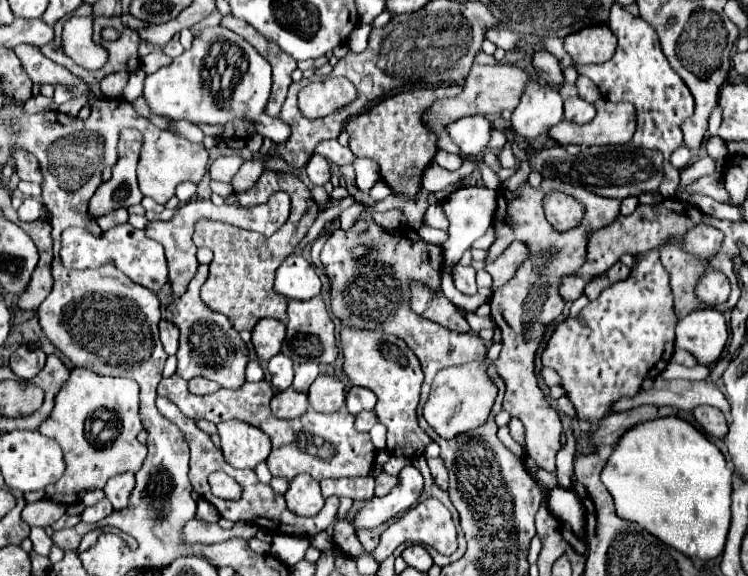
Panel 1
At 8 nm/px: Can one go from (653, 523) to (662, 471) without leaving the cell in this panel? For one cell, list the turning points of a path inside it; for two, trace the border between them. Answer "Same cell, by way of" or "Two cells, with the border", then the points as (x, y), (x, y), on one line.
Same cell, by way of (649, 498)

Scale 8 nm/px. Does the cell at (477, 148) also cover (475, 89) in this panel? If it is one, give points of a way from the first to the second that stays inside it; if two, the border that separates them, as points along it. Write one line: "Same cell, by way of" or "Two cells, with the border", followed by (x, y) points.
Two cells, with the border (462, 154), (461, 149), (447, 134), (447, 126), (467, 116), (481, 115), (490, 118)

